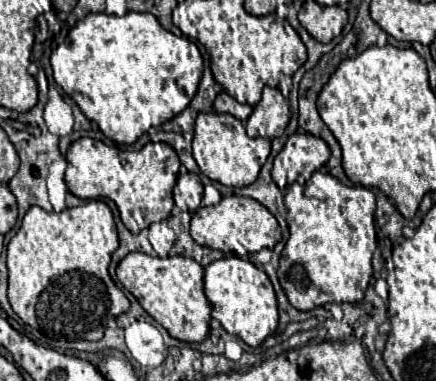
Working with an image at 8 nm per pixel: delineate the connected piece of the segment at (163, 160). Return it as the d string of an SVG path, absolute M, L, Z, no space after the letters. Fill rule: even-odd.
M83 137L69 147L65 159L67 159L67 171L65 171L67 189L79 199L111 199L121 213L123 225L131 233L139 233L139 231L147 229L151 223L157 223L157 221L163 221L169 217L169 213L173 209L171 191L175 187L181 163L179 163L177 153L167 143L147 143L139 151L121 151L117 147L103 145L101 141Z

